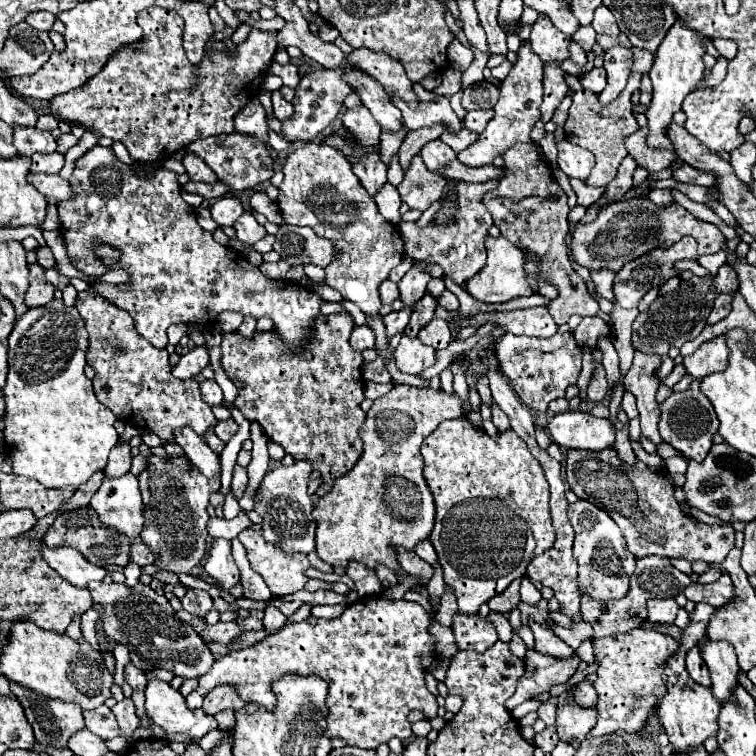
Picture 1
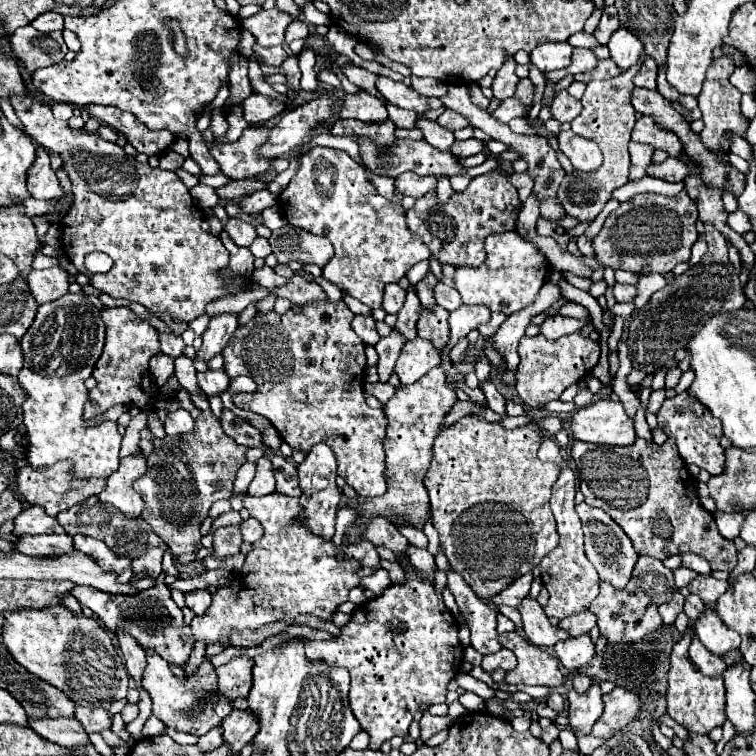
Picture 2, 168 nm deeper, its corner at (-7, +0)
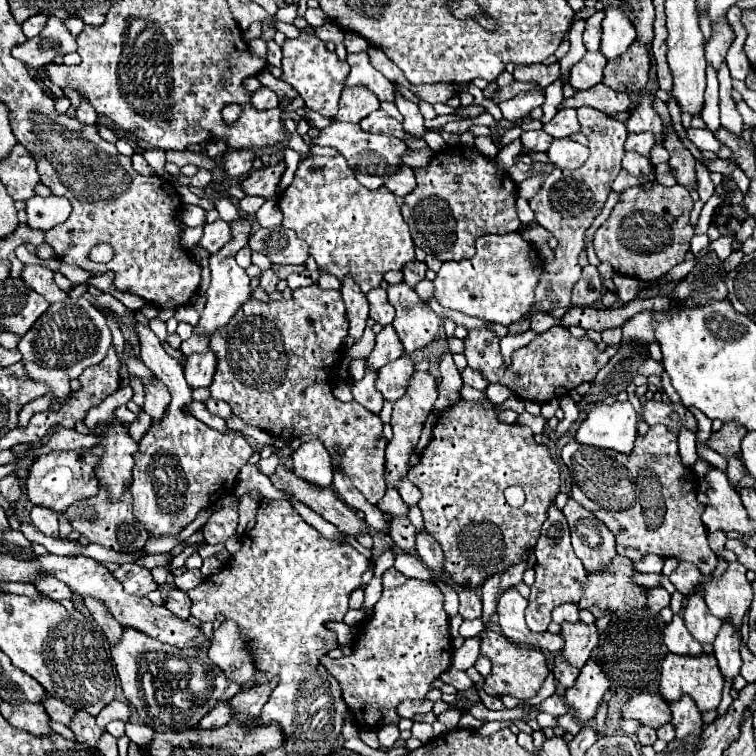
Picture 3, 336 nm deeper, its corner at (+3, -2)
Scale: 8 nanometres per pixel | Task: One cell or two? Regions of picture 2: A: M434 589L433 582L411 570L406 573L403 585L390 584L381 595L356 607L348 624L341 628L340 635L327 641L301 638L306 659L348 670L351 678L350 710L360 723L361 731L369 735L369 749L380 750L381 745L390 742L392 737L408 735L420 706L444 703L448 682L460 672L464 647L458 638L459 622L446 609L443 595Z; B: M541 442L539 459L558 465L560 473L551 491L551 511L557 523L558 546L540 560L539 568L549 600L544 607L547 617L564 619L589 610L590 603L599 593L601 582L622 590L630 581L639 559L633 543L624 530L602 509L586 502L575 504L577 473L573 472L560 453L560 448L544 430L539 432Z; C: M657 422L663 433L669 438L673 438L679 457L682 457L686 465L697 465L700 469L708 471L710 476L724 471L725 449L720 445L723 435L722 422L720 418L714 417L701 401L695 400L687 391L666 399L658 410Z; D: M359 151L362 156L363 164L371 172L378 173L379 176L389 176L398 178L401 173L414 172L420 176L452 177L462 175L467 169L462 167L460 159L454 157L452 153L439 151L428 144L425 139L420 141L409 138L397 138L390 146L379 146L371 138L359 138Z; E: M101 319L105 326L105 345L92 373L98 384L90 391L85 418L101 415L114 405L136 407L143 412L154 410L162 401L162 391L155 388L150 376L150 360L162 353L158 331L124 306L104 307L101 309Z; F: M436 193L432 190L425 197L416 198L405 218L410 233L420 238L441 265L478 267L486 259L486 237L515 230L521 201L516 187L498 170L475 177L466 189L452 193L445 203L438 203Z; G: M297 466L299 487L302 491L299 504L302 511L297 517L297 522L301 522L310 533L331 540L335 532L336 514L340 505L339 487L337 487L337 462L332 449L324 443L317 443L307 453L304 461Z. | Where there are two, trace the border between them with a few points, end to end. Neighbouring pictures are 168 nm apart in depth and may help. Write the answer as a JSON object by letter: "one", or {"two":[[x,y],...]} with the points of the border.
{"A":"one","B":{"two":[[575,504],[574,508],[582,525],[585,556],[601,581]]},"C":"one","D":"one","E":"one","F":"one","G":"one"}

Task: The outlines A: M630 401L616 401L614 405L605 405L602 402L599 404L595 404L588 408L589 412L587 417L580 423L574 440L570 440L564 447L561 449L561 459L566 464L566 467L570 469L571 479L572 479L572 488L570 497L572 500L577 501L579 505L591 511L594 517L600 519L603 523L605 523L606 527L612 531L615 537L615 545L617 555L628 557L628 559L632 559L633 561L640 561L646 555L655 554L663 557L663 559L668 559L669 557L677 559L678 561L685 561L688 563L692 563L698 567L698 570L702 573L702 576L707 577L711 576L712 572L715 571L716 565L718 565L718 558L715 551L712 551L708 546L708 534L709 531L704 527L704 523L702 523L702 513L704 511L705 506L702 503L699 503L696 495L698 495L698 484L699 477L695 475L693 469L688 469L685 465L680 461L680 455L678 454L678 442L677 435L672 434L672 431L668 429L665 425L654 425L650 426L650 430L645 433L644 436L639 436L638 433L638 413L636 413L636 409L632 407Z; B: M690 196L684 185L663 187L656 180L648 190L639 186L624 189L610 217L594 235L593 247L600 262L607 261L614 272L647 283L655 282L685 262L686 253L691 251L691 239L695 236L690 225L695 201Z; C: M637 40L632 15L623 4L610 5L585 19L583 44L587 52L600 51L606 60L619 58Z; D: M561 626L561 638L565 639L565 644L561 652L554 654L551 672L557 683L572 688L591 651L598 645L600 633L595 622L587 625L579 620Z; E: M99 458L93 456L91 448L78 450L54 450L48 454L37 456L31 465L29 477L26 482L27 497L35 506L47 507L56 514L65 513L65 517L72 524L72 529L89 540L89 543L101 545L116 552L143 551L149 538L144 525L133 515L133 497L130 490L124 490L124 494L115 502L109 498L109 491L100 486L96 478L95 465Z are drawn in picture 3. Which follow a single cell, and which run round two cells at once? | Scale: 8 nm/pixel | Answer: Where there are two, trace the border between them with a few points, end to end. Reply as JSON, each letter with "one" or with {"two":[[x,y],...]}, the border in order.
{"A":{"two":[[638,435],[632,450],[628,453],[574,440]]},"B":"one","C":{"two":[[605,11],[600,23],[602,32],[599,50]]},"D":{"two":[[560,653],[571,664],[581,669]]},"E":{"two":[[101,486],[96,494],[88,498],[76,500],[65,512]]}}

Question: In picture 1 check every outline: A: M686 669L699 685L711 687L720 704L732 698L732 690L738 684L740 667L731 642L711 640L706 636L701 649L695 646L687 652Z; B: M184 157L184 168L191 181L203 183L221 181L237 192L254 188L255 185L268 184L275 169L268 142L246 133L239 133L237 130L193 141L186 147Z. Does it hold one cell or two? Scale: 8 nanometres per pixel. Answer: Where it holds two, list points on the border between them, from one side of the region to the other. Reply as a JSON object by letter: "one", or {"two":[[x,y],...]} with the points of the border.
{"A":{"two":[[701,649],[700,656],[706,665],[711,686]]},"B":{"two":[[186,153],[194,152],[212,170],[218,180]]}}

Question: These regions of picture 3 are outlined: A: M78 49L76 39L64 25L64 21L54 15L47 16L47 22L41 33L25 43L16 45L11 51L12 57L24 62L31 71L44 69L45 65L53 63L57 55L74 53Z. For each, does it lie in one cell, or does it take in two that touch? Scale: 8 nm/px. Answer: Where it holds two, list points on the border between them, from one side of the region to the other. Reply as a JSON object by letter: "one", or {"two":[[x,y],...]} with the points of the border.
{"A":"one"}

